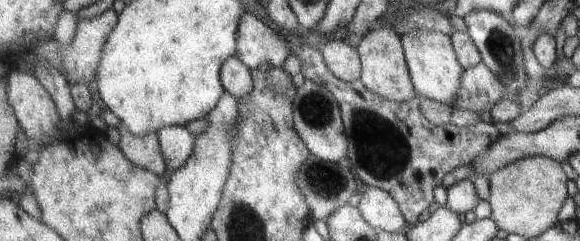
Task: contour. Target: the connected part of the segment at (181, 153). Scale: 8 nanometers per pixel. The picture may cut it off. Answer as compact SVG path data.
M169 126L158 131L163 157L167 159L168 169L176 172L194 155L198 137L191 134L185 126Z

